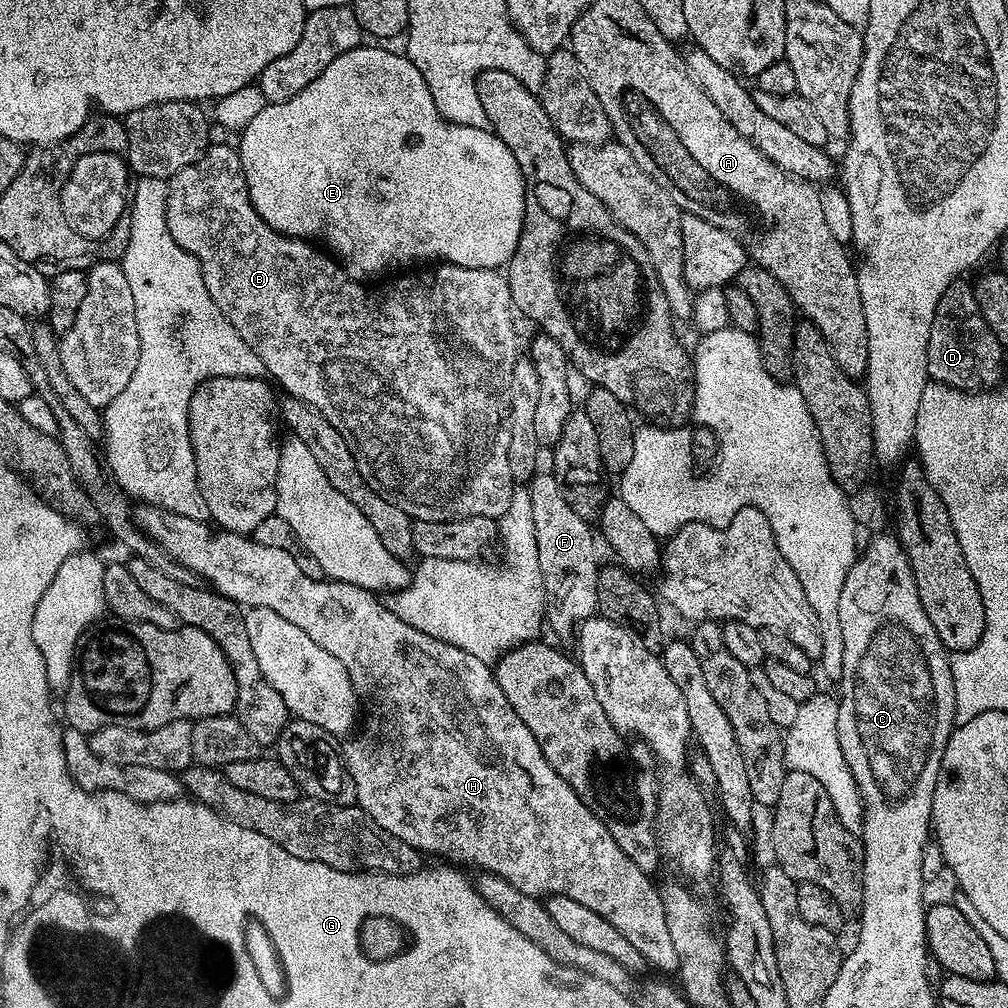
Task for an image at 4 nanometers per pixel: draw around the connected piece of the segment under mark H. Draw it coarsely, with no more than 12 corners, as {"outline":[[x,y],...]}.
{"outline":[[142,504],[362,701],[381,833],[602,914],[679,969],[664,898],[493,669],[286,550]]}

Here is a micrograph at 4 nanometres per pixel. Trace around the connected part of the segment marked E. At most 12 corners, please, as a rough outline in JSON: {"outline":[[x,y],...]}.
{"outline":[[363,47],[239,135],[252,205],[351,280],[499,269],[524,179]]}

